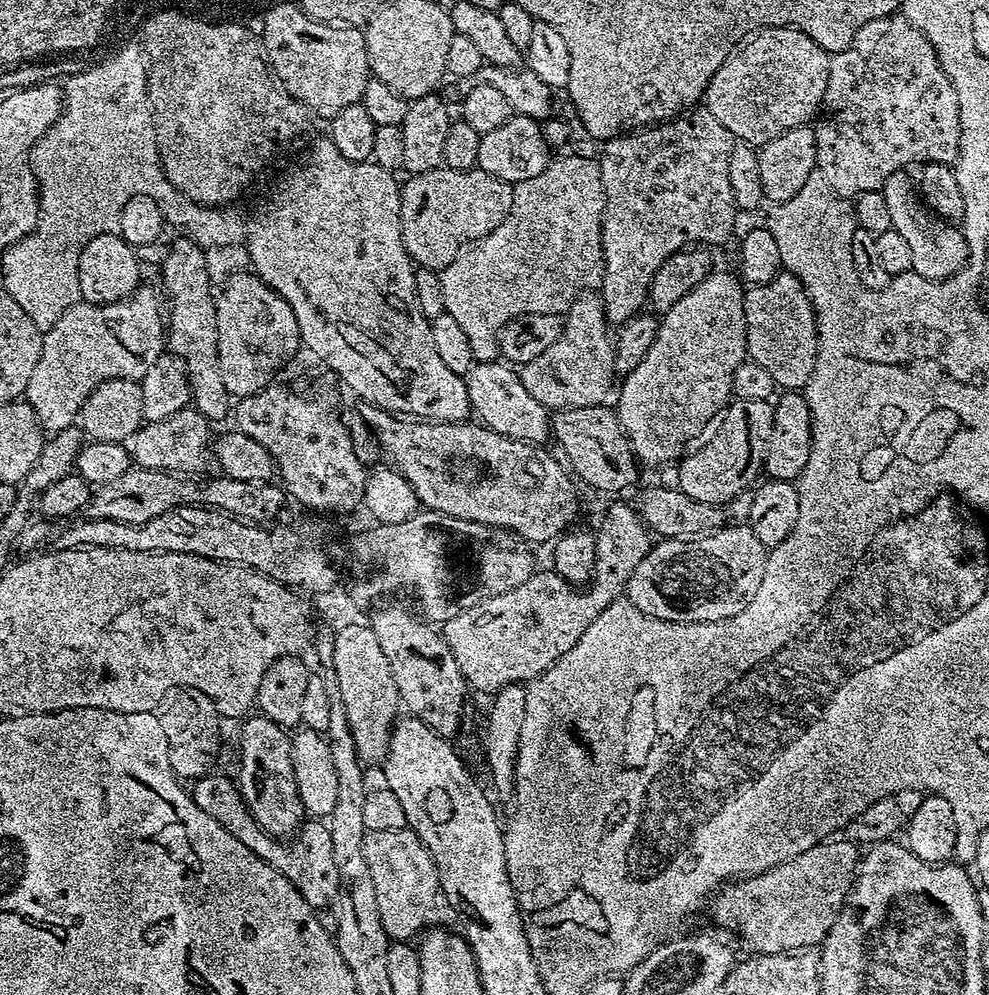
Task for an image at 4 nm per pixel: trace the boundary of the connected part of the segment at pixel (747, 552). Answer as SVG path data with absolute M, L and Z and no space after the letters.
M743 523L725 526L701 540L661 539L629 578L626 598L642 614L671 624L719 624L754 602L768 554L769 549Z

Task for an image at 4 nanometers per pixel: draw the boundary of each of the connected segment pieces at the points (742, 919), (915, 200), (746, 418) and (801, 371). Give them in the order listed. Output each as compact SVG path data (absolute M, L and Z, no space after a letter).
M840 838L818 843L792 860L728 886L733 888L728 888L721 894L720 901L716 904L716 920L724 928L733 928L740 936L713 935L715 944L720 945L722 952L732 955L739 965L778 963L787 961L799 944L816 944L819 940L823 941L826 930L831 927L834 917L845 903L862 859L861 849L855 843L847 838L836 839Z
M907 170L892 171L881 192L887 203L892 228L908 243L913 251L912 271L928 280L945 280L964 267L968 247L963 231L929 211L916 189L915 177Z
M733 399L727 405L726 415L719 421L720 429L717 430L712 444L698 449L697 452L689 451L679 461L680 473L677 474L675 483L680 491L698 502L717 506L728 506L735 496L742 495L744 491L747 493L757 483L756 475L761 475L762 472L759 459L748 459L756 451L759 453L771 440L775 413L776 409L769 401L746 402Z
M781 270L770 282L749 287L744 293L744 317L748 327L747 355L750 359L758 362L758 366L763 366L781 389L804 389L808 385L810 374L814 374L818 338L816 337L816 311L812 309L812 303L800 279L787 270Z

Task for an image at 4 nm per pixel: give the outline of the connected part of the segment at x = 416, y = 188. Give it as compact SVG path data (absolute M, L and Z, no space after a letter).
M438 167L429 172L417 172L407 177L400 189L400 229L406 254L413 265L433 270L443 270L459 258L460 253L493 232L510 214L514 202L512 185L494 174L486 174L480 167L470 170L454 170Z

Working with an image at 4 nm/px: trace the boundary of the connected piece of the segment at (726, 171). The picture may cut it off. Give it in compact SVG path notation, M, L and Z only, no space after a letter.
M696 106L691 109L696 115L694 122L690 118L690 134L684 138L684 142L680 140L680 146L672 146L666 152L664 150L654 150L656 154L650 152L650 126L646 126L646 136L638 138L638 130L625 132L619 136L615 136L612 140L603 141L604 148L598 155L598 163L600 165L600 177L602 178L602 186L604 187L604 221L602 222L602 250L604 251L604 279L602 281L602 299L604 301L604 309L606 310L606 318L609 325L619 326L625 324L627 320L631 320L633 316L641 311L640 308L650 296L652 287L652 279L654 274L658 274L658 270L662 266L662 262L672 260L676 255L675 252L683 250L687 244L698 244L694 246L712 246L708 244L720 244L732 232L732 223L738 217L738 209L734 202L734 194L730 190L730 150L734 143L734 137L730 134L730 130L726 130L726 126L722 126L722 122L718 122L718 118L714 118L714 114L710 114L710 110L703 106Z

